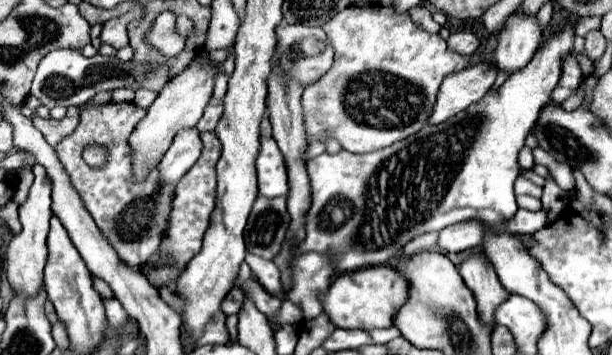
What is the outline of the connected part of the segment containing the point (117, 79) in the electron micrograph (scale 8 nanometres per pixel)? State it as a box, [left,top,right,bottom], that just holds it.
[32,49,170,109]

